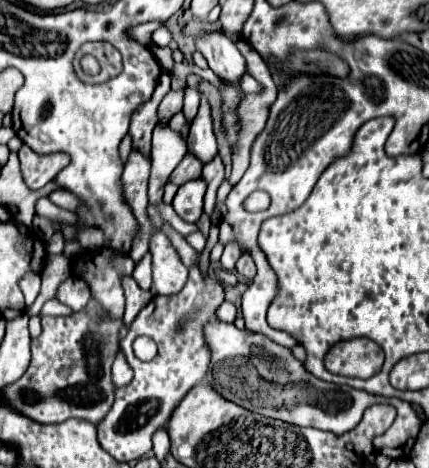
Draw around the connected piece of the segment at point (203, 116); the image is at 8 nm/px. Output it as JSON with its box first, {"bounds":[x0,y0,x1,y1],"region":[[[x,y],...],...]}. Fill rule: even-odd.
{"bounds":[187,95,217,165],"region":[[[201,95],[199,113],[191,123],[187,147],[189,147],[189,153],[195,155],[203,165],[213,161],[217,155],[217,141],[215,141],[213,127],[211,127],[211,111],[209,111],[209,103],[203,95]]]}

